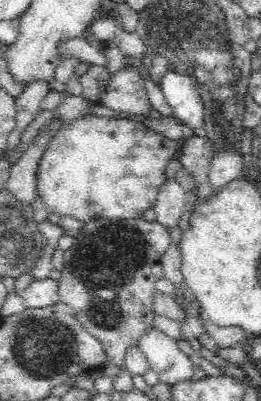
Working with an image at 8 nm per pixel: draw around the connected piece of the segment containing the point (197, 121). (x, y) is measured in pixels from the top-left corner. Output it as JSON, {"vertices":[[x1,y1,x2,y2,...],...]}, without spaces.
{"vertices":[[171,70,161,79,161,90,173,110,173,115,183,125,197,129,203,127,204,102,199,94,197,82,187,76,179,76]]}

